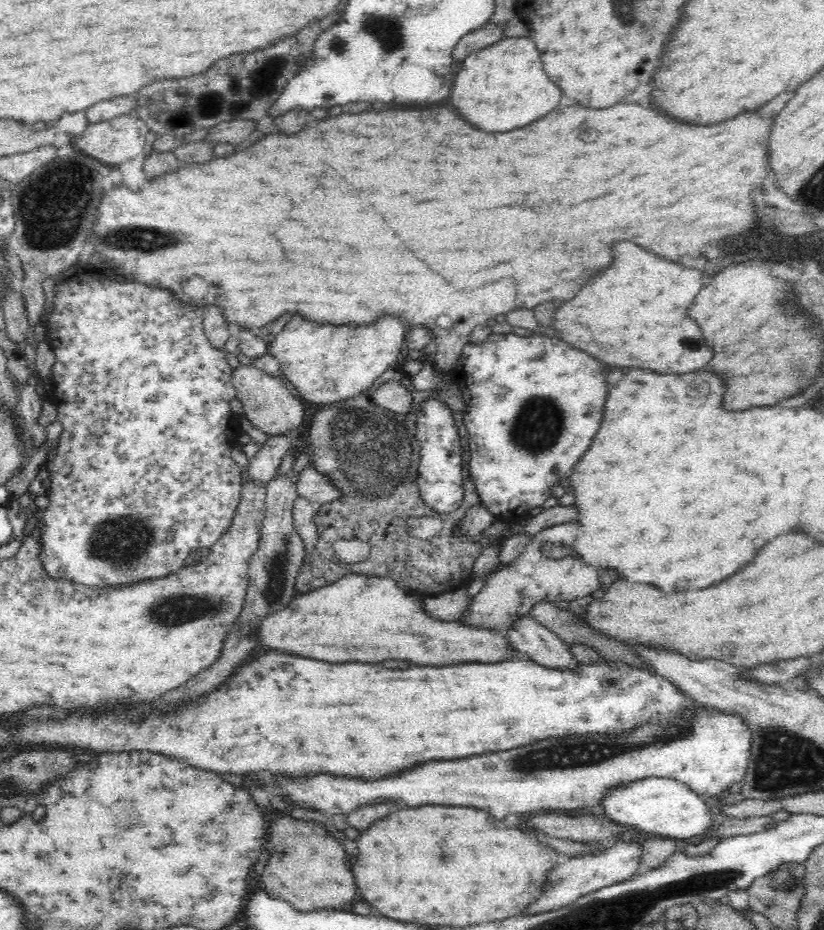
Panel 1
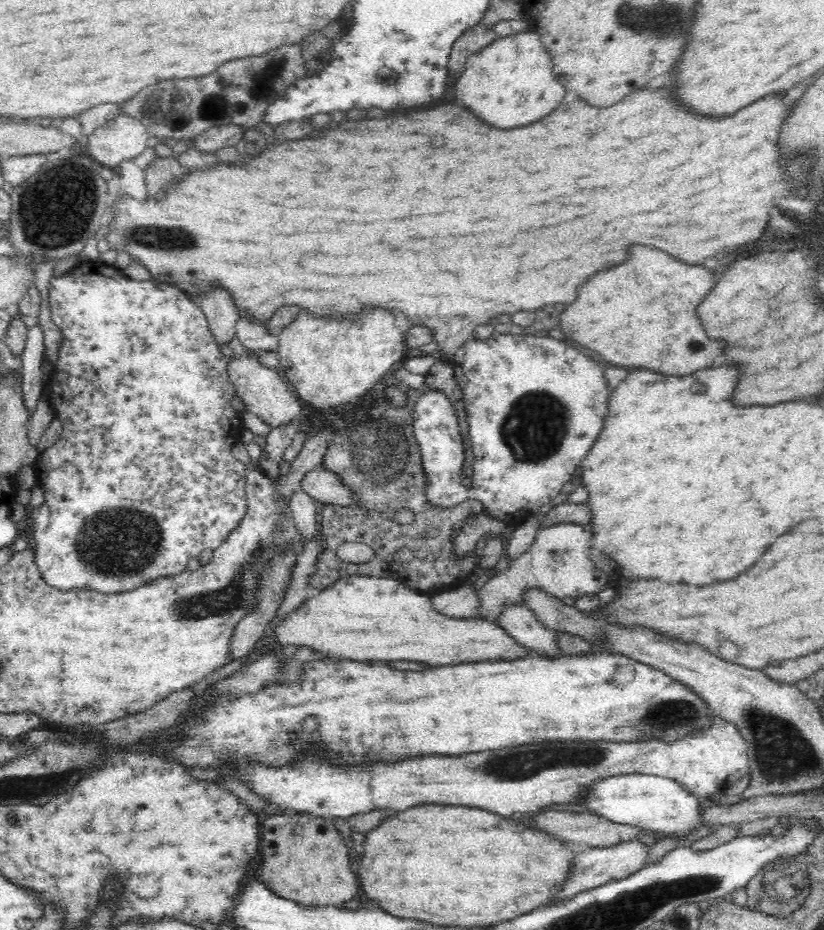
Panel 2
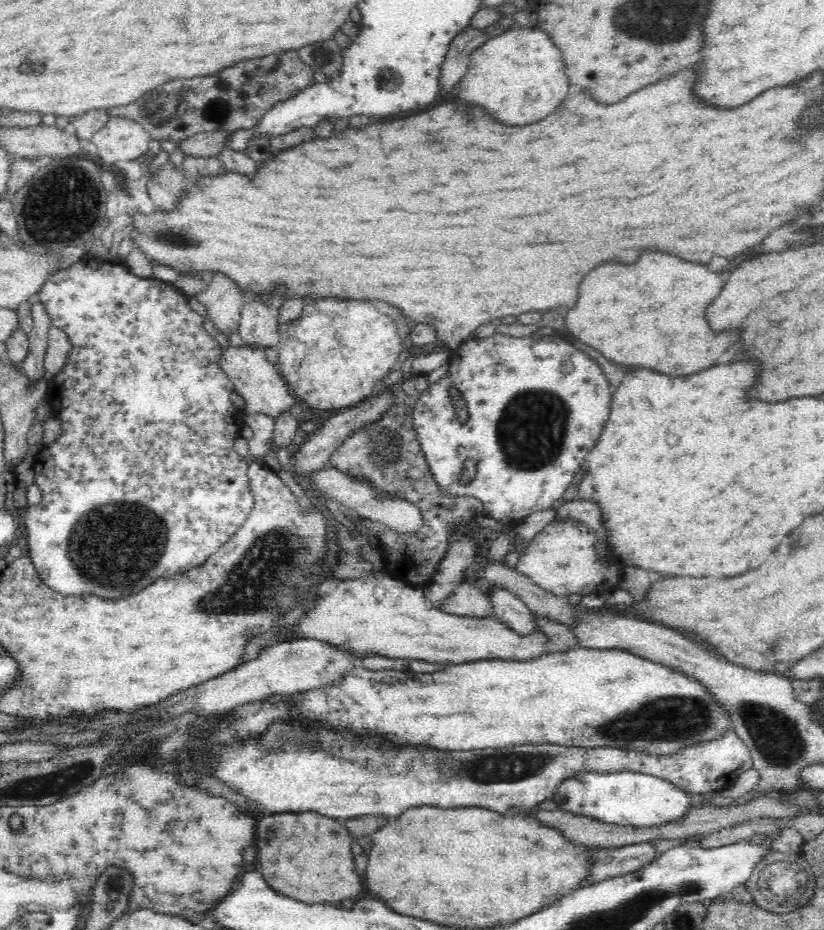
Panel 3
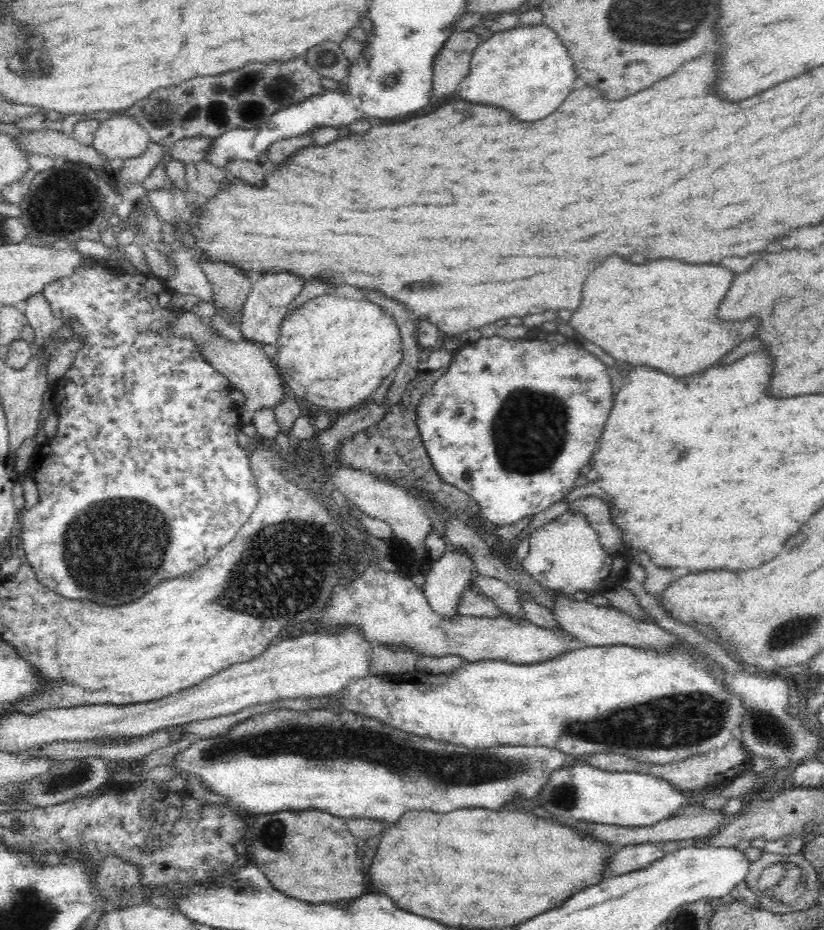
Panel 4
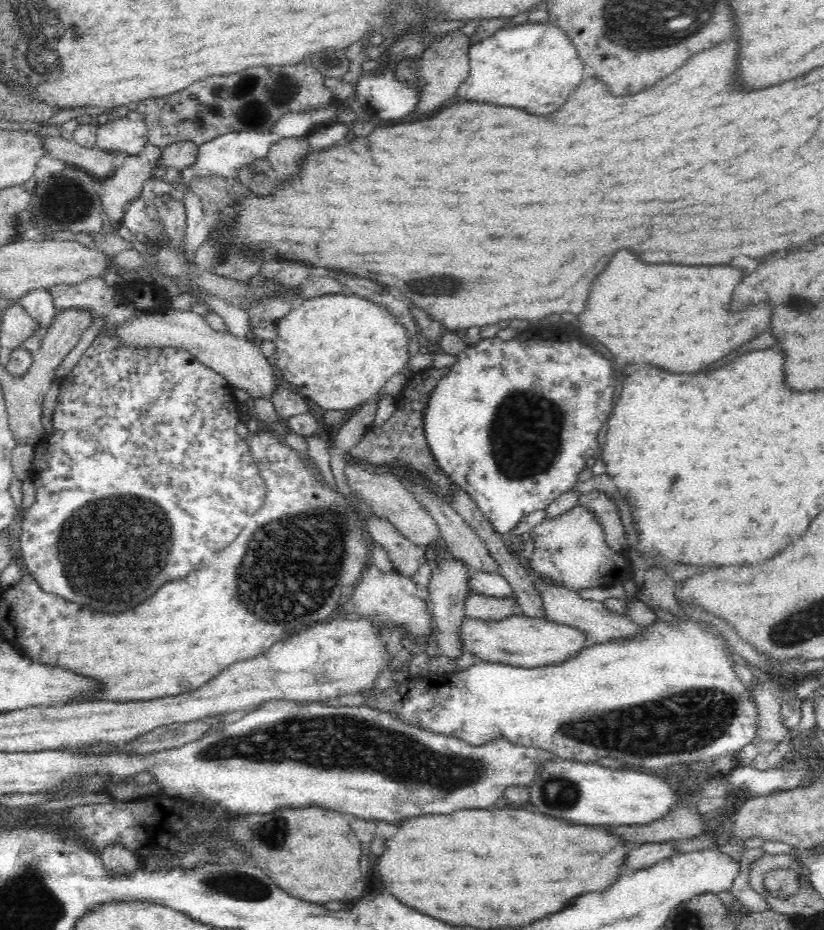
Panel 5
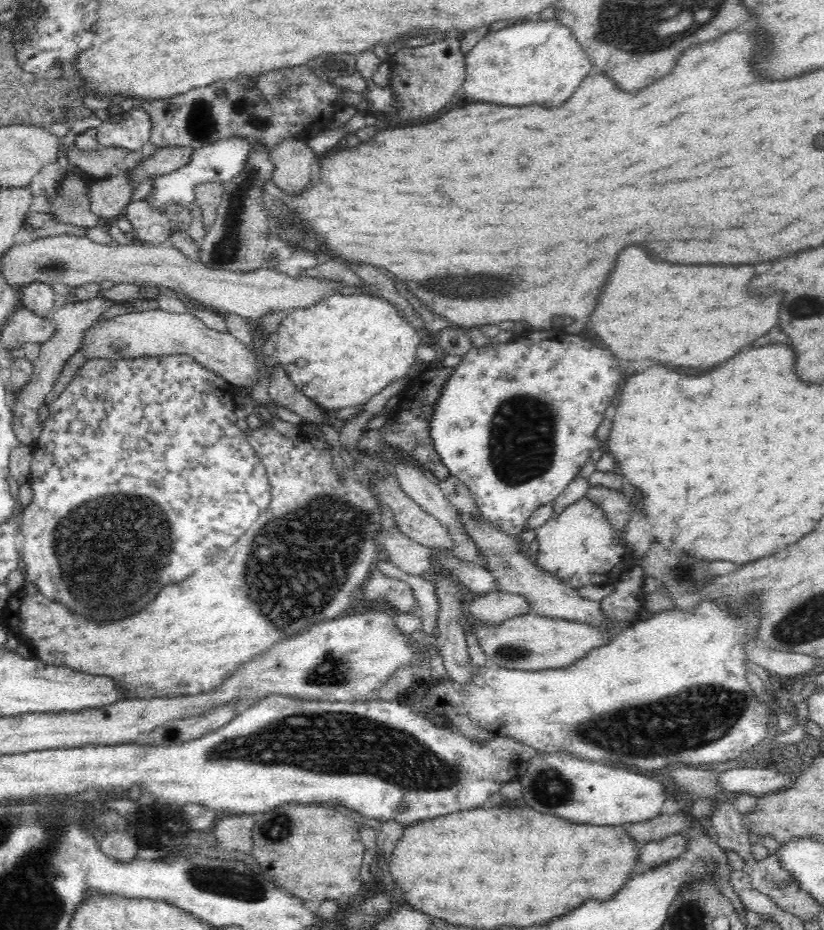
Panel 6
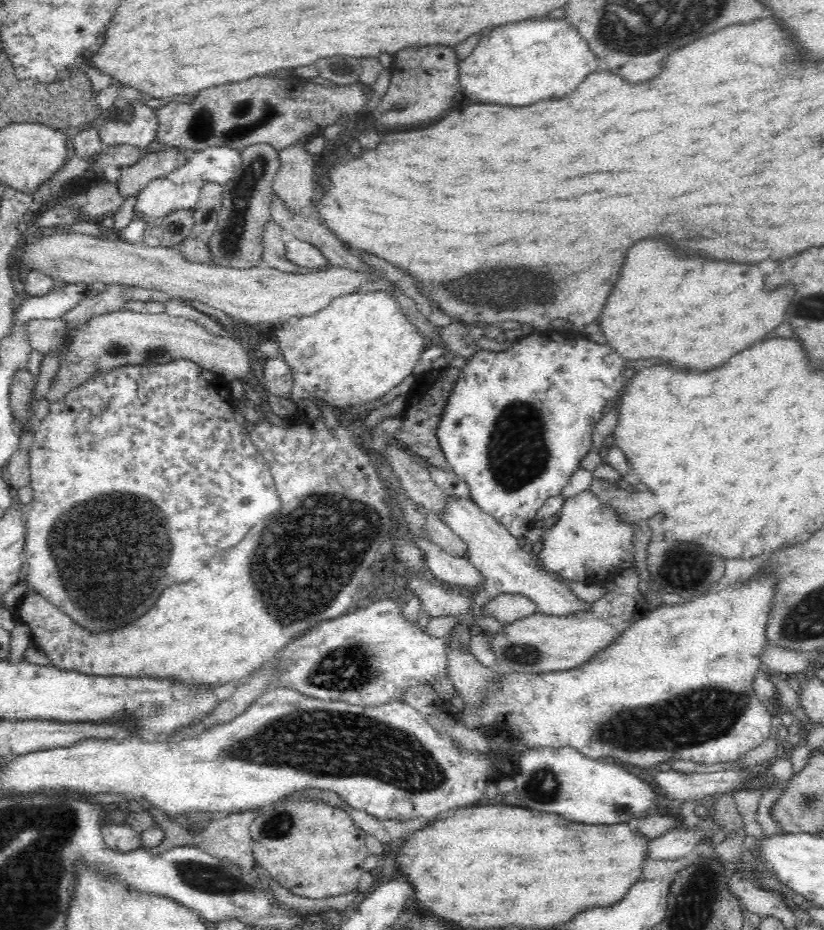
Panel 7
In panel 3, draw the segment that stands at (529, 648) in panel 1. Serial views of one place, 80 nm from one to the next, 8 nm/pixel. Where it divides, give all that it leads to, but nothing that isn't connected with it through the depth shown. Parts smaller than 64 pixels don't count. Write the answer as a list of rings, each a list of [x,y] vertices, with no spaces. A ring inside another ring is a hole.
[[[492,587],[488,589],[487,596],[491,599],[492,614],[513,631],[523,635],[539,629],[534,613],[512,591],[504,587]]]

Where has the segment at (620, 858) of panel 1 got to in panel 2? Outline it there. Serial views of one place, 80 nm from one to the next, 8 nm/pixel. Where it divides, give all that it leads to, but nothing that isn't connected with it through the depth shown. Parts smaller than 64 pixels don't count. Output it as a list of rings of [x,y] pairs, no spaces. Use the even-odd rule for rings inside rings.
[[[630,840],[628,842],[620,842],[612,846],[604,848],[591,847],[582,854],[576,856],[576,864],[572,868],[572,878],[568,880],[566,888],[558,894],[558,900],[570,898],[582,890],[590,890],[597,886],[602,886],[605,882],[621,879],[634,874],[634,871],[640,870],[648,862],[648,852],[650,847],[644,841]]]

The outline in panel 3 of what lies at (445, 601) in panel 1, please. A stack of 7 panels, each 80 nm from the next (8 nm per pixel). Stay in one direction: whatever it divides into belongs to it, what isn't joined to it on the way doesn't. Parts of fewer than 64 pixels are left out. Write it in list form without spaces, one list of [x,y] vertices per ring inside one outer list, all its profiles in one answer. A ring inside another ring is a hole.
[[[466,581],[456,588],[452,596],[446,598],[440,610],[463,617],[482,618],[493,615],[491,599],[474,587],[471,582]]]

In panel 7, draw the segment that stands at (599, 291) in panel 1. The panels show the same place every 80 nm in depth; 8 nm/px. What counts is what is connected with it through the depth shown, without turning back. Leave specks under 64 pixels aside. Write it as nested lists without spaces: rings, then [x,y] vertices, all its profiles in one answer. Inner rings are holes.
[[[664,238],[642,240],[628,252],[622,276],[600,316],[600,326],[608,344],[614,346],[622,358],[664,358],[676,366],[710,370],[756,340],[762,340],[784,322],[786,308],[796,290],[794,286],[786,286],[776,292],[766,292],[764,276],[766,274],[762,274],[758,266],[686,256],[680,250],[674,250]]]

